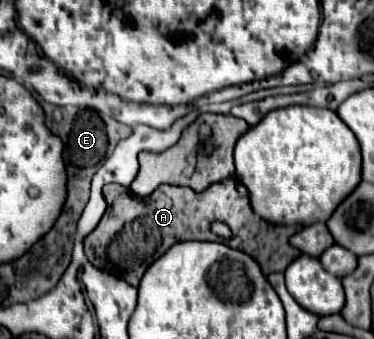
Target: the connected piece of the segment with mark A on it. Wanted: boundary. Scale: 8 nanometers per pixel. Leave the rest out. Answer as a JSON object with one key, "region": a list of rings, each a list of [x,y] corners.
{"region":[[[236,175],[218,181],[216,185],[210,185],[200,193],[192,191],[190,187],[162,185],[150,195],[150,199],[140,201],[136,201],[136,195],[130,193],[128,187],[112,183],[104,185],[104,197],[108,209],[98,227],[84,239],[84,251],[94,267],[108,273],[122,273],[122,269],[146,271],[154,263],[150,261],[150,257],[162,257],[174,243],[180,241],[216,241],[216,235],[210,233],[212,221],[222,221],[232,229],[234,237],[224,243],[254,257],[260,263],[264,275],[284,271],[296,257],[300,257],[300,251],[288,243],[294,229],[272,225],[260,219],[252,211],[248,191]]]}

